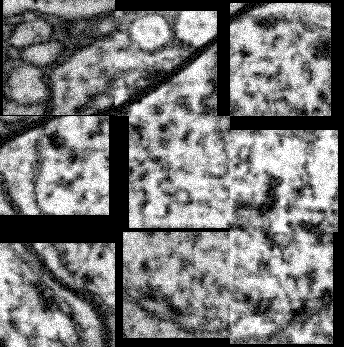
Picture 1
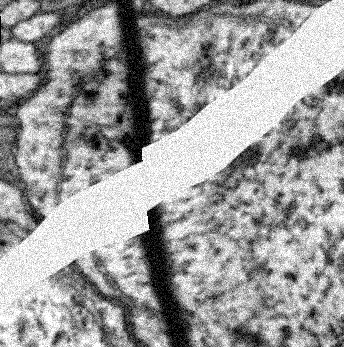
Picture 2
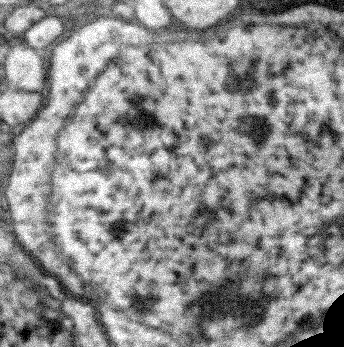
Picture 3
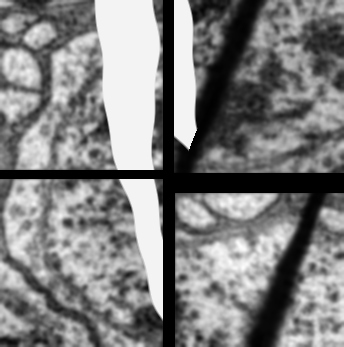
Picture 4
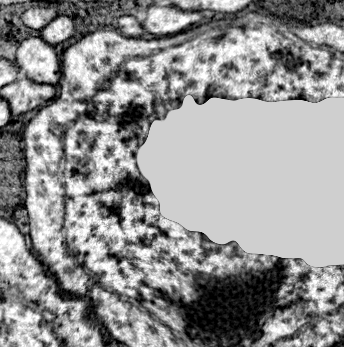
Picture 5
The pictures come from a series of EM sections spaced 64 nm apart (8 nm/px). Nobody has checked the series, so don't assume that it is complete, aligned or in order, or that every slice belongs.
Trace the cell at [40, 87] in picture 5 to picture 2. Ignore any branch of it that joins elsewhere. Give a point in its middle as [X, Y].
[8, 87]

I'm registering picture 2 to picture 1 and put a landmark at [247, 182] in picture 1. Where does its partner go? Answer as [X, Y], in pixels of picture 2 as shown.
[264, 201]

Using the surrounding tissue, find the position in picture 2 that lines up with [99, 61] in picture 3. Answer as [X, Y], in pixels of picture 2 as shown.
[115, 44]

